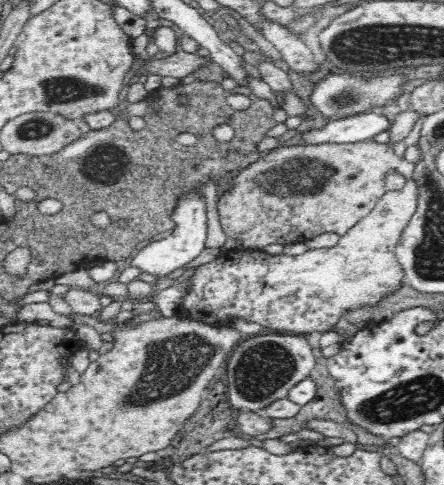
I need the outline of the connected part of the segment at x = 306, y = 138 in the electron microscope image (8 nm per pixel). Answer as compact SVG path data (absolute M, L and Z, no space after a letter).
M376 112L355 114L347 119L330 120L321 129L303 131L300 140L307 145L324 143L353 144L372 139L389 129L391 121Z

